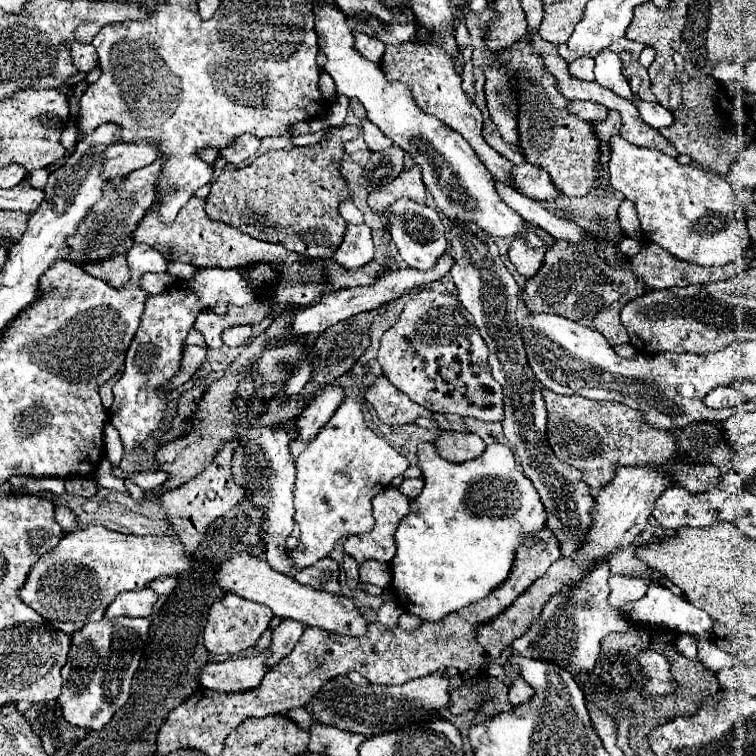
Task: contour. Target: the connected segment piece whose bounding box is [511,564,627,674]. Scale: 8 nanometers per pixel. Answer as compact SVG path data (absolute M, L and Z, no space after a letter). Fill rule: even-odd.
M609 564L603 568L595 568L587 580L583 580L583 588L575 592L575 596L555 596L549 600L547 608L543 608L539 624L531 626L527 634L513 640L513 648L521 656L531 656L545 662L555 662L561 668L573 672L591 672L601 650L601 638L609 632L625 632L627 622L619 616L619 610L607 602L609 596ZM589 604L589 608L585 608Z

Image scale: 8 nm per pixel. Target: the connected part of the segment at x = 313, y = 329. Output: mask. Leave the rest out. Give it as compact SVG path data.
M443 256L437 260L437 264L431 270L413 270L413 268L405 268L405 270L397 270L397 272L387 272L381 276L381 280L377 280L377 284L373 286L359 286L359 288L345 288L345 290L333 290L327 292L327 296L323 296L323 300L319 304L313 304L311 308L303 310L303 312L295 312L295 316L291 316L291 330L295 334L311 334L311 336L319 336L323 330L327 330L329 326L347 320L359 312L367 312L373 310L377 306L389 304L393 300L399 300L403 294L417 290L417 286L429 284L433 280L441 280L449 270L451 270L451 256Z

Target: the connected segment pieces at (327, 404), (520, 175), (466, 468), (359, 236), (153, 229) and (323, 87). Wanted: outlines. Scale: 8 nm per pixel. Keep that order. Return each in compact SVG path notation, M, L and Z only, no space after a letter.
M335 386L335 388L325 388L297 418L295 428L299 432L299 438L303 442L309 442L327 422L329 418L335 414L335 410L339 408L343 398L343 388Z
M527 162L511 168L511 186L533 200L549 200L559 196L559 190L551 184L547 172Z
M421 444L419 446L419 468L423 470L423 478L425 478L425 488L423 492L409 502L409 514L399 522L397 530L395 530L395 556L391 560L391 572L393 572L393 580L391 580L391 588L393 592L397 594L397 600L399 604L409 612L409 614L415 614L419 616L421 620L441 620L445 614L451 614L455 612L457 608L465 608L467 604L473 604L475 600L481 600L483 596L487 596L487 592L495 586L495 584L501 584L503 578L507 578L507 572L511 570L511 560L513 560L513 554L515 554L515 548L519 548L519 542L521 542L521 534L535 534L539 532L547 518L545 518L545 510L543 510L543 504L539 500L539 494L535 492L531 480L525 478L525 474L519 472L517 464L515 464L515 458L511 454L511 450L505 446L505 444L491 444L485 448L485 452L475 458L475 460L469 460L469 462L463 462L463 464L453 464L453 462L447 462L443 460L439 454L435 454L435 448L433 444Z
M347 224L345 238L343 238L339 250L335 252L333 260L339 266L343 266L345 270L357 270L357 268L365 266L367 262L371 262L373 256L375 256L375 248L373 248L369 226Z
M191 198L187 206L181 208L175 224L163 224L155 216L155 208L147 212L147 216L141 220L139 228L135 230L135 242L137 244L149 244L151 248L159 250L165 260L185 262L193 266L207 266L207 264L223 264L223 268L233 268L251 260L303 260L303 256L295 252L287 252L275 244L267 244L261 240L253 240L245 234L239 234L237 228L231 228L227 224L215 224L207 218L203 198Z
M322 72L319 79L319 88L323 97L327 102L332 102L336 99L337 93L333 79L326 72Z

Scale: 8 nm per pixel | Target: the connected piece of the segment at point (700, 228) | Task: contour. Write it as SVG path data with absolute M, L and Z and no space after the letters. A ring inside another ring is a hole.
M621 136L611 138L609 182L621 190L637 208L643 236L677 260L697 266L723 266L735 262L747 250L751 236L743 224L745 212L739 210L737 196L719 174L699 166L683 166L675 158L633 146Z

